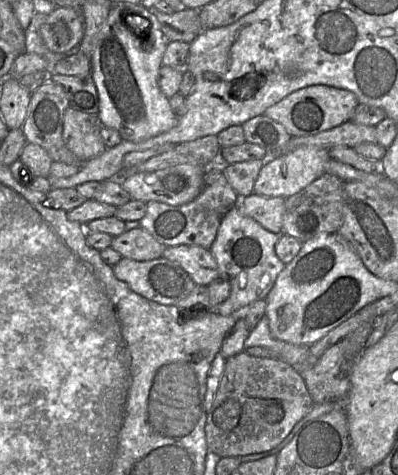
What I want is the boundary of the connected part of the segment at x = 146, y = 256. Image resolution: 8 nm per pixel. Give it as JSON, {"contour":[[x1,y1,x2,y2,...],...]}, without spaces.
{"contour":[[141,227,125,231,117,237,113,237,110,247,123,258,136,261,158,259,163,256,166,248,163,243,156,240]]}

